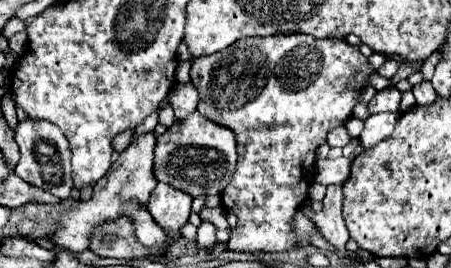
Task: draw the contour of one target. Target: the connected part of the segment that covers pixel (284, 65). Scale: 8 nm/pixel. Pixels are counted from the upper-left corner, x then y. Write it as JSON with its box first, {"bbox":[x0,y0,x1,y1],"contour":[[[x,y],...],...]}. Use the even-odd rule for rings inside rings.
{"bbox":[191,34,373,252],"contour":[[[305,34],[241,38],[221,52],[193,60],[191,82],[201,90],[199,114],[233,130],[237,136],[237,170],[221,194],[225,210],[237,216],[237,226],[229,238],[231,252],[291,252],[309,246],[309,238],[293,232],[293,214],[307,200],[309,184],[315,178],[315,150],[327,142],[329,130],[353,118],[353,108],[373,72],[369,58],[347,40],[319,40]]]}

